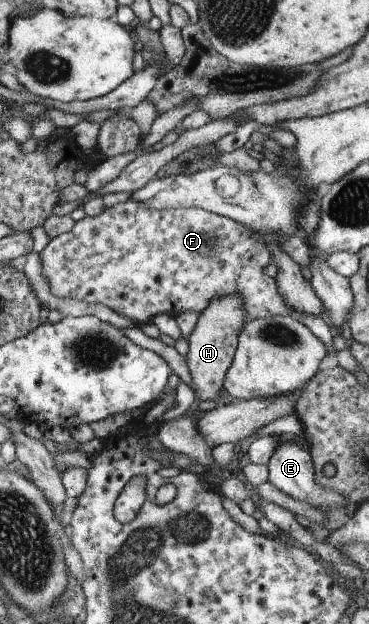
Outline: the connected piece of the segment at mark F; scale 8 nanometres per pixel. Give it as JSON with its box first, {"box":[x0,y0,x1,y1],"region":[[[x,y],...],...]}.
{"box":[39,198,293,326],"region":[[[129,198],[126,201],[114,204],[111,207],[105,208],[101,215],[93,217],[84,216],[76,221],[67,233],[61,233],[57,237],[50,239],[43,249],[39,252],[41,259],[41,275],[45,277],[47,285],[49,285],[49,293],[55,295],[57,299],[75,299],[75,301],[84,301],[85,303],[95,303],[95,305],[105,305],[109,309],[113,309],[115,313],[119,313],[121,317],[129,319],[135,326],[145,325],[152,321],[155,315],[159,313],[167,313],[175,318],[183,311],[195,311],[201,313],[211,299],[219,299],[225,295],[241,295],[243,297],[243,311],[245,311],[246,321],[251,319],[263,319],[265,317],[273,317],[273,315],[289,315],[293,316],[293,309],[289,305],[285,305],[285,301],[279,297],[277,287],[275,287],[274,278],[264,275],[263,269],[267,267],[270,261],[270,248],[263,245],[261,241],[257,241],[257,237],[251,233],[248,227],[242,226],[240,223],[232,219],[220,216],[213,212],[205,211],[201,208],[169,208],[169,209],[149,209],[139,201],[131,201]]]}

